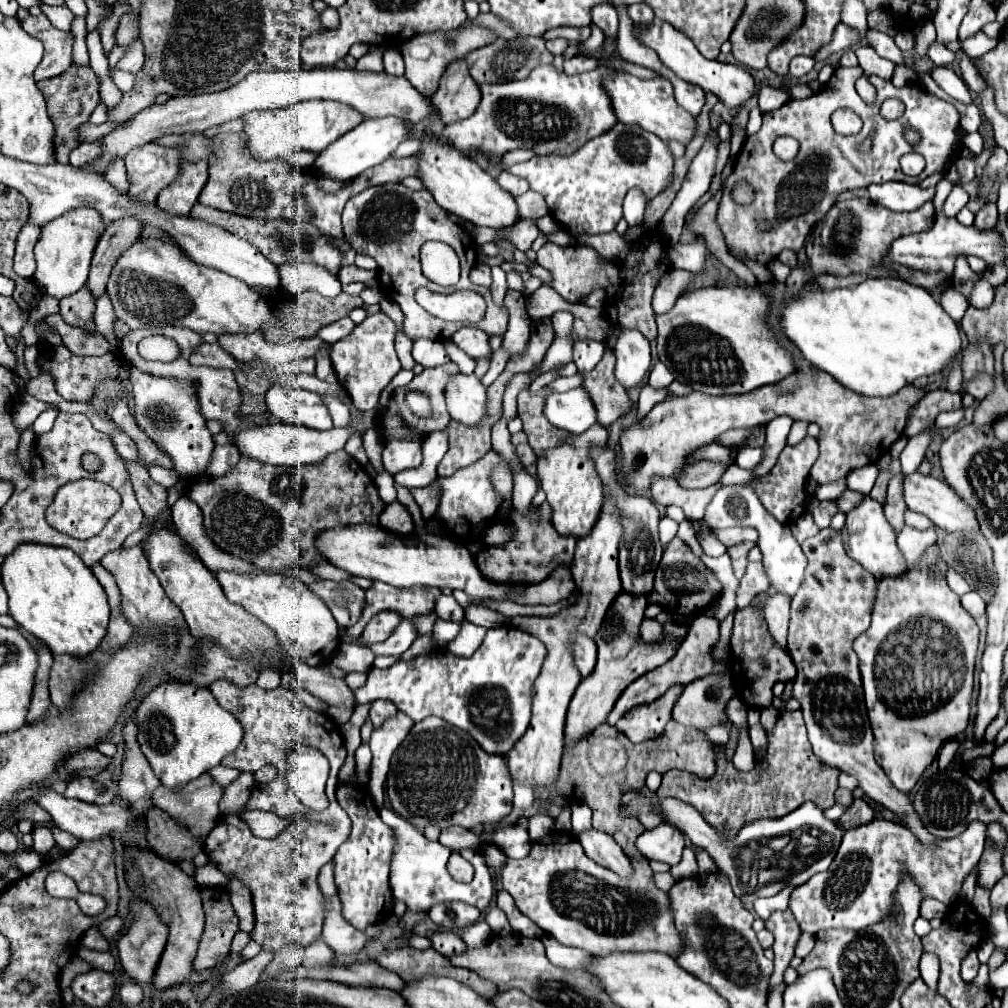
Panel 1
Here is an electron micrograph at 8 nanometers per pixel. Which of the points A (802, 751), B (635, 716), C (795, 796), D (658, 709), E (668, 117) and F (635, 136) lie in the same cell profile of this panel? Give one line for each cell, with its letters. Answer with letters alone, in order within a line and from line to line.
A C
B D
E
F

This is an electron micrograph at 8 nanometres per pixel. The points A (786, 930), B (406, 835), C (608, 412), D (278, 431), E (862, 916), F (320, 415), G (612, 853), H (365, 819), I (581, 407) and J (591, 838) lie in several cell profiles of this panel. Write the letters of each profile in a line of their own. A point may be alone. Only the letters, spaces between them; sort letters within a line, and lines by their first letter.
A
B
C
D
E
F
G J
H
I

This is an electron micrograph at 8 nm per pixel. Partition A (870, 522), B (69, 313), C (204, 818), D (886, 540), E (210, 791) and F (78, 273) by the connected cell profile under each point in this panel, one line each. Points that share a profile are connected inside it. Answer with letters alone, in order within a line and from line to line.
A D
B
C E
F

